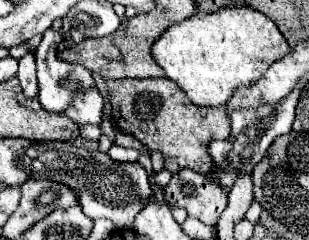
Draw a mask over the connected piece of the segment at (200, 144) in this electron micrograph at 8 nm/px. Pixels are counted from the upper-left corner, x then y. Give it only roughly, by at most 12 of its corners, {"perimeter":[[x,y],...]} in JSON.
{"perimeter":[[170,78],[108,80],[120,132],[170,172],[212,172],[220,108],[194,106]]}

